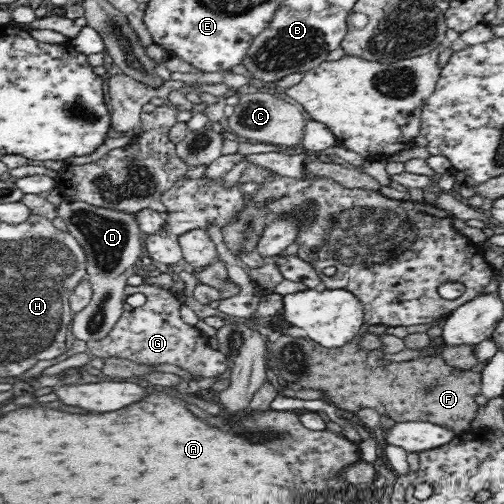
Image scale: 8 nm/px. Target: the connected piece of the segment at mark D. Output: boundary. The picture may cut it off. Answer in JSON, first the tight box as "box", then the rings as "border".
{"box":[57,201,142,342],"border":[[[62,201],[58,205],[57,214],[67,224],[68,232],[84,251],[86,278],[89,279],[93,290],[90,302],[75,313],[71,322],[72,332],[76,338],[86,342],[101,340],[122,316],[127,277],[139,266],[140,250],[142,250],[141,230],[135,225],[135,215],[98,208],[80,201]]]}

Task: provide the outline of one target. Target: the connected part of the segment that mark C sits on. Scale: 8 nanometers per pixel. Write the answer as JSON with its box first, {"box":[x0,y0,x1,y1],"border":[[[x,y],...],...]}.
{"box":[227,89,307,150],"border":[[[255,89],[237,93],[238,103],[233,106],[233,114],[227,117],[229,131],[238,137],[248,138],[250,142],[280,145],[287,150],[302,142],[307,121],[298,104]]]}

